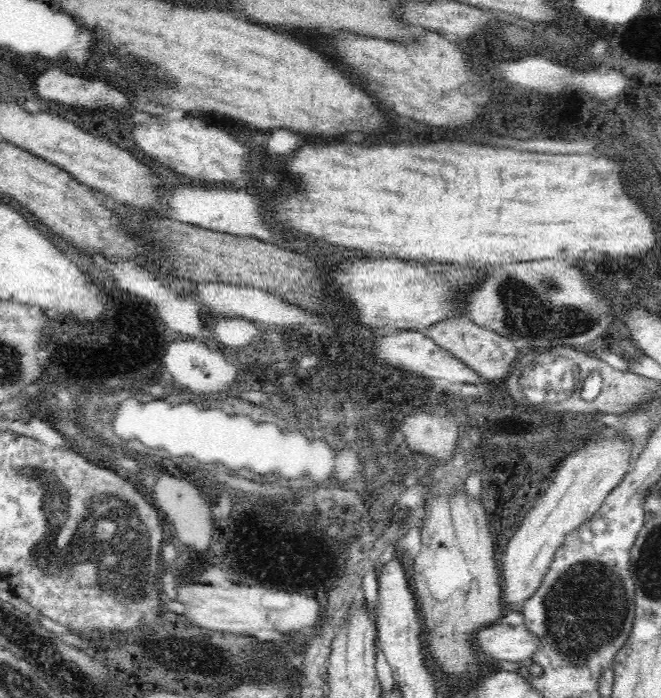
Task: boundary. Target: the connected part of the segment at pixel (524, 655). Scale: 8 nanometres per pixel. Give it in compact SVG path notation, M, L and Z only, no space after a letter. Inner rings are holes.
M498 622L475 634L475 645L492 661L518 662L530 658L539 644L540 639L526 629L524 622L514 627Z

